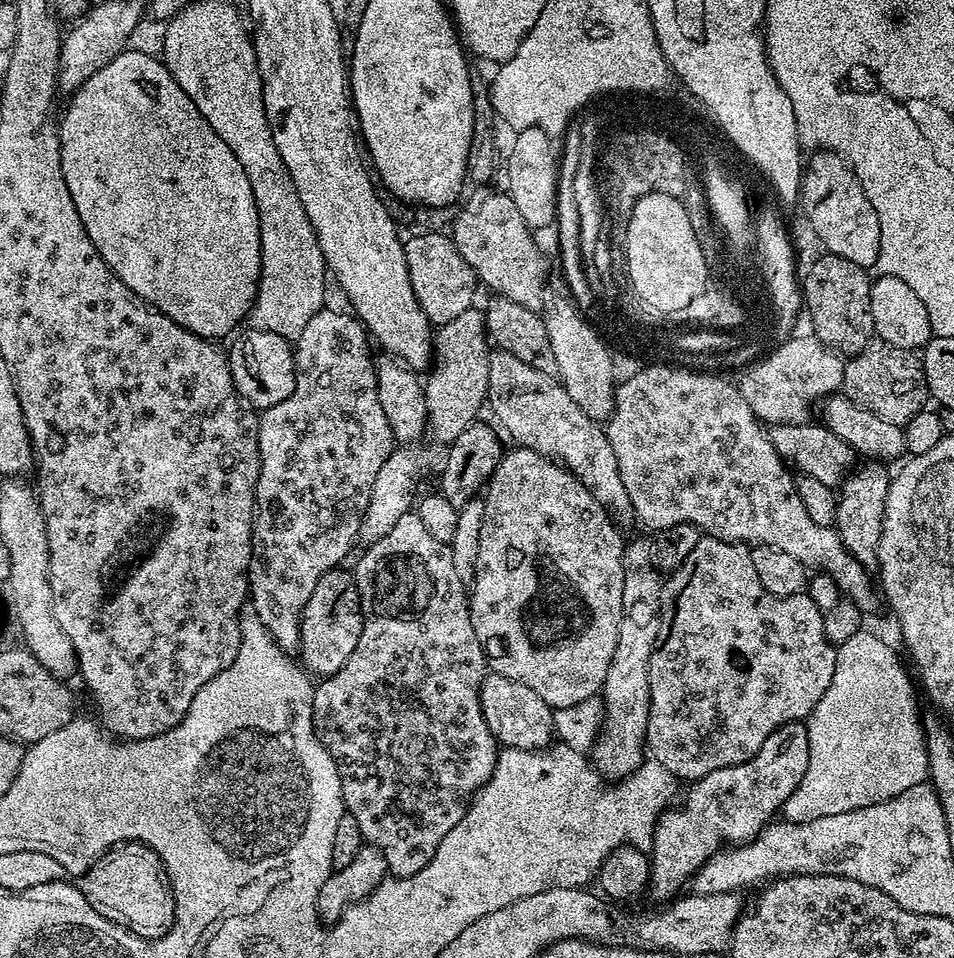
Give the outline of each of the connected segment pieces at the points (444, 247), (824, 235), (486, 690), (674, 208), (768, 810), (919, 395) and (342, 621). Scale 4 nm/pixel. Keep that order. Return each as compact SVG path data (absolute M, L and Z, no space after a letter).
M420 232L417 236L407 237L404 240L404 253L406 270L410 272L410 286L414 286L414 298L418 298L418 306L433 326L454 322L458 314L473 307L475 300L472 299L478 289L476 275L447 235Z
M816 150L813 153L812 161L807 161L804 169L799 194L813 234L828 247L825 249L829 253L861 266L875 265L880 256L878 214L874 214L874 206L870 206L851 164L836 152Z
M485 675L480 687L482 714L486 718L486 726L490 726L490 734L494 734L497 745L505 748L521 748L531 752L547 749L553 743L551 708L530 686L522 686L522 682L514 682L505 676Z
M650 192L641 197L629 216L625 232L625 249L628 254L626 280L630 283L636 281L641 295L657 306L678 306L695 294L704 285L704 267L710 264L709 257L704 256L704 248L696 237L696 228L684 208L686 204L683 200L676 200L670 194Z
M795 720L789 724L784 724L750 758L741 764L726 766L722 770L714 770L706 774L700 780L691 781L688 793L684 796L684 805L681 808L676 806L665 807L660 816L656 819L656 829L652 835L652 847L650 849L650 869L651 881L650 891L656 900L668 902L681 891L680 887L684 883L691 881L696 872L704 863L709 860L715 852L719 852L725 846L735 846L746 844L749 840L754 840L756 835L773 823L772 816L781 811L784 807L784 800L794 794L794 790L799 788L802 778L806 774L806 766L810 762L810 734L807 723Z
M874 338L858 355L845 361L841 393L878 418L904 427L925 409L929 399L923 359L915 351Z
M337 566L318 578L318 586L314 586L314 594L310 594L310 602L306 602L300 615L298 660L316 678L333 676L342 670L346 658L354 654L358 638L362 638L364 615L356 589L356 578L351 571L344 570Z

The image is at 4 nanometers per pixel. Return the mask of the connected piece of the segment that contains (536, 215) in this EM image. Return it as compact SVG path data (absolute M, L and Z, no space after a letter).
M521 128L515 133L508 152L508 188L506 195L518 206L518 214L535 230L556 223L556 187L560 166L556 146L540 128Z

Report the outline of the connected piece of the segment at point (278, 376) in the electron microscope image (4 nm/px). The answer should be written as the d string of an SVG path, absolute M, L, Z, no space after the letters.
M248 328L233 342L227 345L228 365L236 391L253 409L263 410L283 402L294 394L296 381L296 358L294 348L289 341L278 334L270 334L266 330Z

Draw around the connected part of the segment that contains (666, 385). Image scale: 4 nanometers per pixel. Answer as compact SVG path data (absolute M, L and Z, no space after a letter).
M668 362L649 363L641 372L625 380L623 377L616 385L616 404L606 421L606 431L614 458L618 458L622 486L626 486L626 494L630 494L637 521L651 530L693 524L703 535L731 544L782 550L798 558L798 562L813 573L834 578L842 594L848 596L861 614L881 607L873 577L872 580L868 577L871 576L869 569L852 556L839 531L810 522L810 514L806 514L802 498L796 493L796 481L789 465L774 450L767 431L750 410L746 398L742 398L739 387L733 381L731 384L723 380L723 375L692 371L696 370Z

